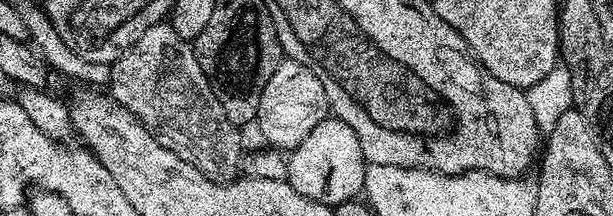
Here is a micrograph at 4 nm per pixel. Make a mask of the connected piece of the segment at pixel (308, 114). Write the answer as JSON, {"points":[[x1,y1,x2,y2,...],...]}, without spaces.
{"points":[[285,58,275,68,263,96,259,96,257,122,266,143,280,152,292,152,296,146,303,144,307,136,325,118,330,117,329,101,323,80,307,64,299,64,294,58]]}

